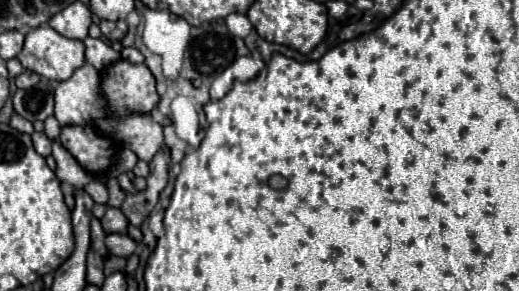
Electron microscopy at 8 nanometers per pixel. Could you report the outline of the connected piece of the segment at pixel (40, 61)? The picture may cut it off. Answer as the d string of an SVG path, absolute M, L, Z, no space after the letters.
M40 25L26 33L18 59L28 71L54 81L66 81L86 61L84 43L60 35L50 25Z

